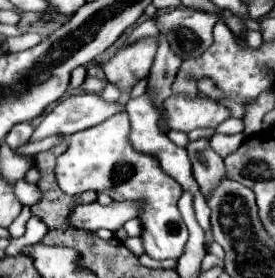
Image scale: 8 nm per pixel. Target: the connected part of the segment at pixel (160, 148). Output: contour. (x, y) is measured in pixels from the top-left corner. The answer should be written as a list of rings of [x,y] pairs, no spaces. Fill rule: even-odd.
[[[143,94],[143,96],[135,98],[135,100],[129,100],[127,106],[125,106],[125,110],[127,110],[129,120],[131,120],[131,132],[129,132],[129,142],[131,142],[131,146],[133,146],[137,152],[155,156],[155,158],[159,160],[161,168],[163,168],[165,172],[169,172],[169,176],[173,176],[183,188],[191,188],[191,192],[201,192],[197,180],[193,178],[187,150],[181,148],[181,146],[177,146],[177,144],[173,144],[173,142],[167,138],[167,134],[163,134],[163,132],[157,128],[159,110],[155,108],[151,96],[149,96],[149,94]]]

